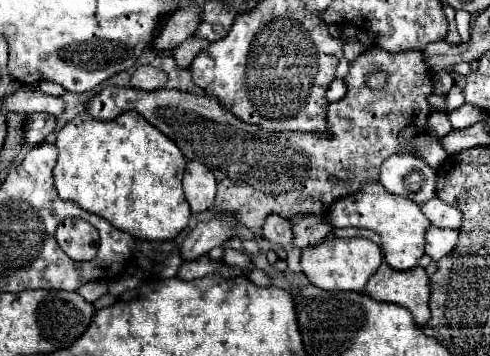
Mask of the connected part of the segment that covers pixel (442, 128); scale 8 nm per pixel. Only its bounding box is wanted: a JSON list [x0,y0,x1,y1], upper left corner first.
[426,111,452,137]

